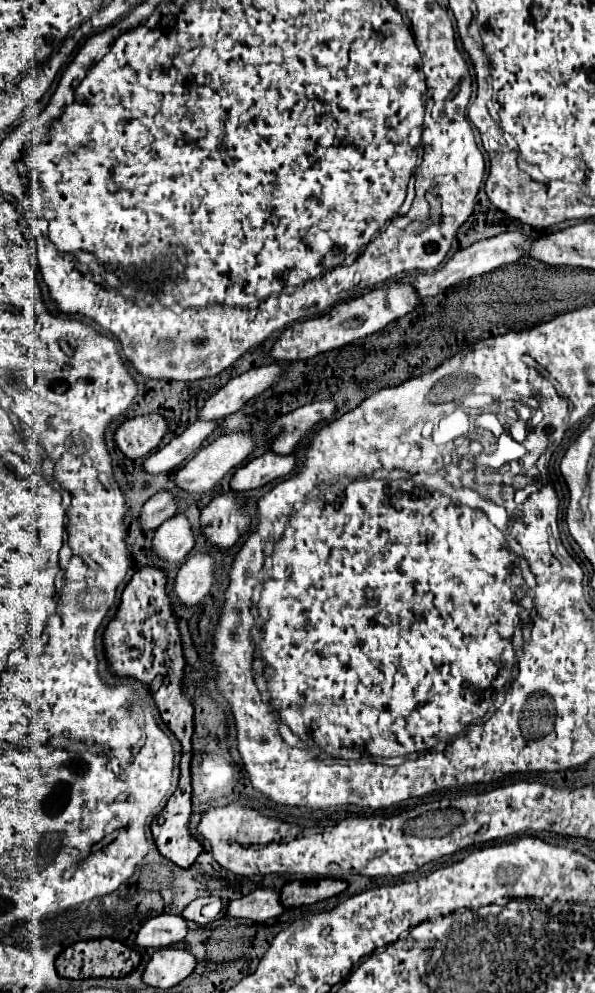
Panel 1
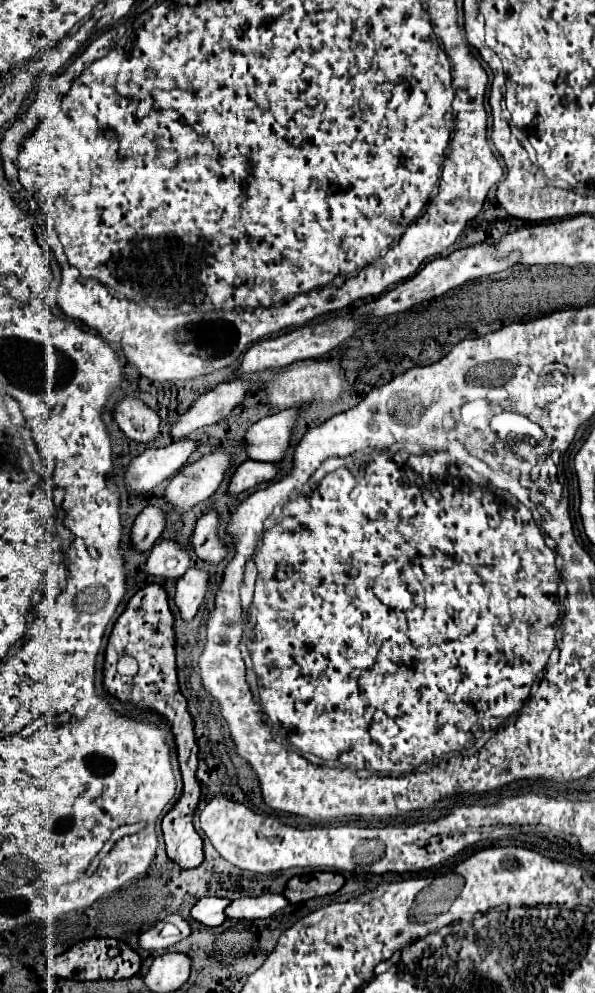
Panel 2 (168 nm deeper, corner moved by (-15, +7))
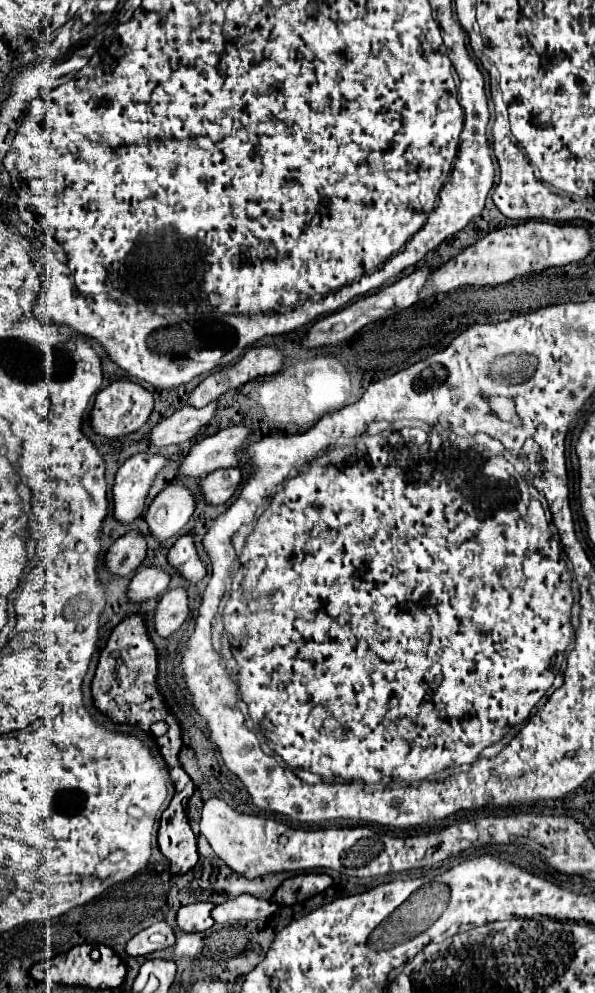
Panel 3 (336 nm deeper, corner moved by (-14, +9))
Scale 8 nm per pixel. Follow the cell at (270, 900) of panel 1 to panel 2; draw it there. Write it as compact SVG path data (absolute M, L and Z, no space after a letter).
M262 894L262 896L242 896L238 900L232 900L224 914L232 920L260 920L268 918L274 912L288 906L288 900L282 894Z

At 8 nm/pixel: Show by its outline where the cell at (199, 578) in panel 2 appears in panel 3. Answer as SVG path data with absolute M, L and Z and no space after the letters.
M185 588L169 590L161 596L155 612L155 630L159 636L173 634L189 616L189 600Z

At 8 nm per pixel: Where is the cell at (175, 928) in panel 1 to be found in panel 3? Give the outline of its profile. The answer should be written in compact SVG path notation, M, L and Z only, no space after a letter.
M161 920L161 922L155 922L153 926L141 930L139 934L135 934L127 942L125 952L129 956L145 956L145 954L151 954L155 950L169 948L173 944L175 944L175 932L165 920Z

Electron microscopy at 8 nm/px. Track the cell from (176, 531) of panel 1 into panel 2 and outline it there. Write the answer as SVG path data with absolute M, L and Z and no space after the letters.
M160 540L146 562L144 572L156 580L178 580L190 566L190 556L174 540Z

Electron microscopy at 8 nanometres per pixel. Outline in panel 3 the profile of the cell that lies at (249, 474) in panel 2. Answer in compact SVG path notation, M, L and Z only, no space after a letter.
M241 468L215 470L201 478L201 490L209 504L225 504L241 484Z

